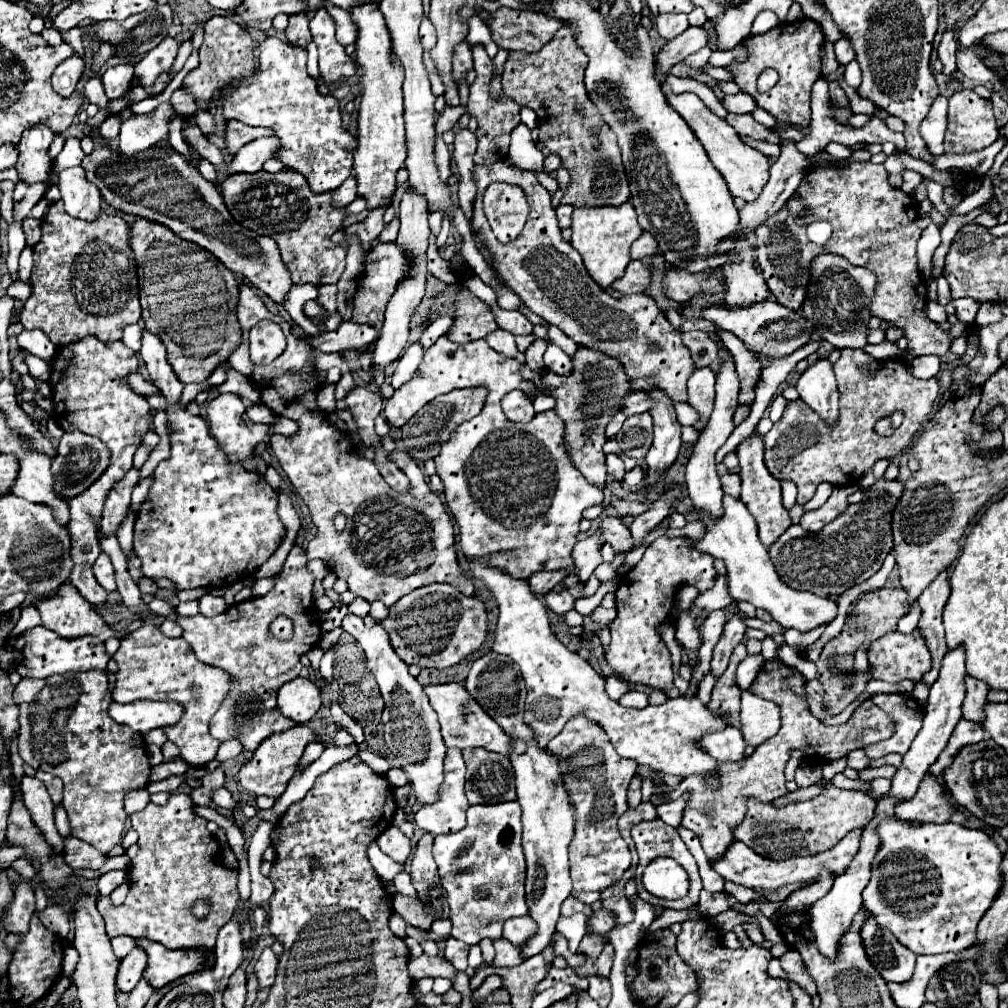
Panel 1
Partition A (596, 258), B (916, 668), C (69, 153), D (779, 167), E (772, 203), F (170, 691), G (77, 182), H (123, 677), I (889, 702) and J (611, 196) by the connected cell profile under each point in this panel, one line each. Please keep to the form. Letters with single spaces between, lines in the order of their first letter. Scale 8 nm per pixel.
A
B
C
D E
F H
G
I
J

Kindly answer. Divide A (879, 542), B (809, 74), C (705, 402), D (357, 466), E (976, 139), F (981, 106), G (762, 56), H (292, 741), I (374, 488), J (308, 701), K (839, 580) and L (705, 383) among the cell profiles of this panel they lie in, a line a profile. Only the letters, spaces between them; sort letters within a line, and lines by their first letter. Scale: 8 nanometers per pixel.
A K
B G
C L
D I
E F
H
J

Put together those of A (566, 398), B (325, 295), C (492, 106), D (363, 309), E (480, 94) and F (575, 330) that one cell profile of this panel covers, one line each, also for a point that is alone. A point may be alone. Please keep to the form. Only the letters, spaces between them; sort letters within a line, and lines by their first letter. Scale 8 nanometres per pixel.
A
B
C E
D
F

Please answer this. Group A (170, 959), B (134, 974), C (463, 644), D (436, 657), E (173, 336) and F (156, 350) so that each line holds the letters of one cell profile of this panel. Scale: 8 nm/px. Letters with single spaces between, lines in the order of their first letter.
A
B
C D
E
F

